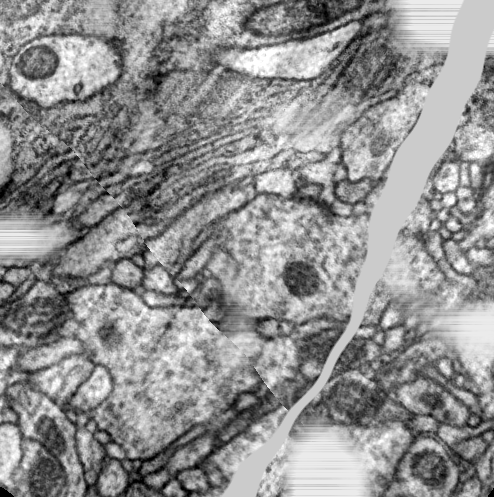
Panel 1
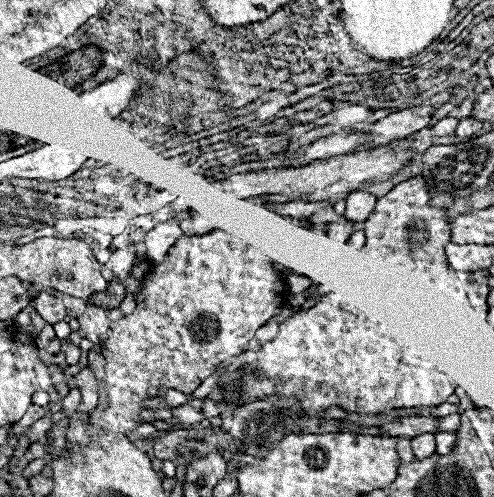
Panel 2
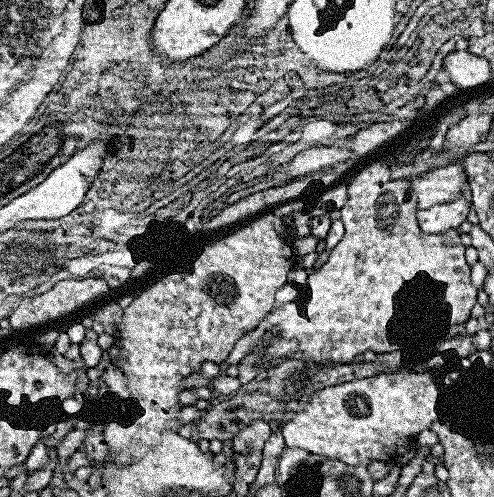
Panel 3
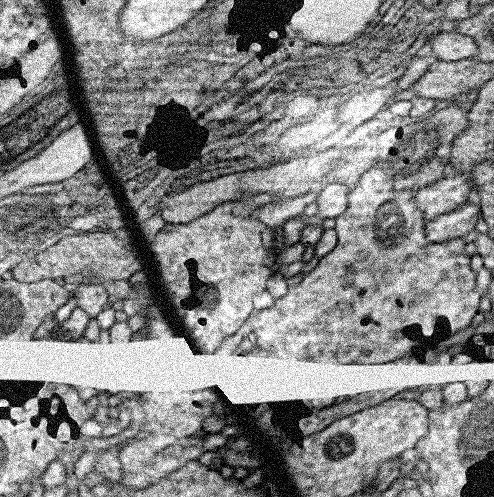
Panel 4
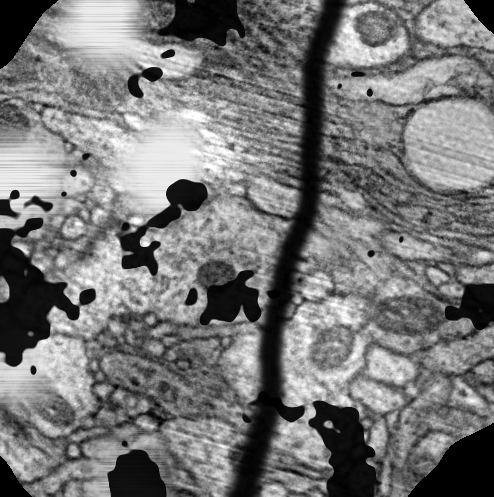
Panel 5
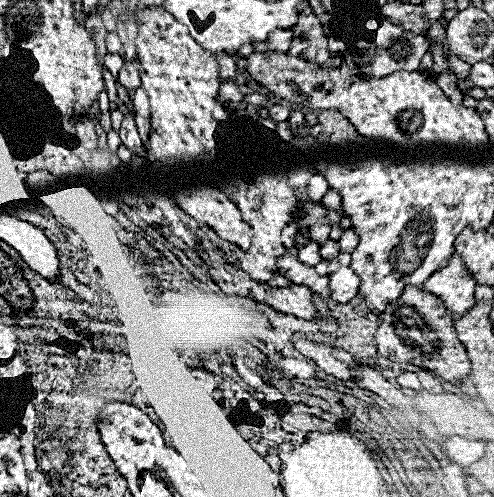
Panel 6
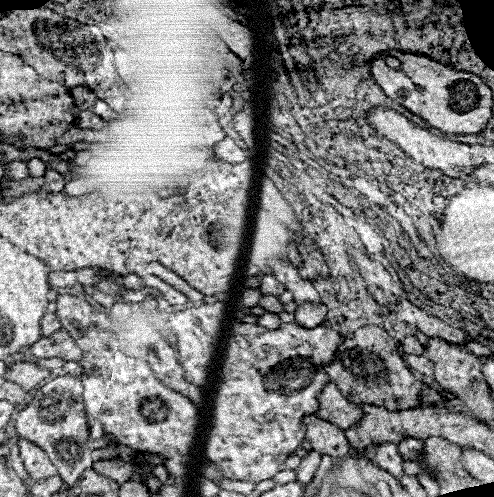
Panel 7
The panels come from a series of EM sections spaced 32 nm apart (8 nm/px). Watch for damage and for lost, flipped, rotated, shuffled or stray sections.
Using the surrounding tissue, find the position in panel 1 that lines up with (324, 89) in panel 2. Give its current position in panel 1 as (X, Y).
(65, 161)

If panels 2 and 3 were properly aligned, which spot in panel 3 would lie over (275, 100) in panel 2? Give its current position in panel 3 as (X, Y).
(246, 124)

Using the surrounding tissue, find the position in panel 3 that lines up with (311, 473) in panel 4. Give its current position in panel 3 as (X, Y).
(331, 424)

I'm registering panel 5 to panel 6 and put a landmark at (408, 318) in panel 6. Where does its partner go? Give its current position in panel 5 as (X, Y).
(387, 318)

